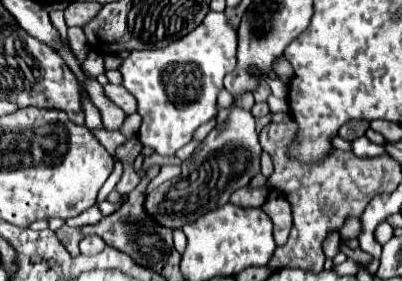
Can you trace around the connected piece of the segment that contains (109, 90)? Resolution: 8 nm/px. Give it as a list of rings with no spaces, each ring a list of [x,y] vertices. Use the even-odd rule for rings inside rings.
[[[107,84],[107,86],[103,86],[103,90],[105,90],[105,96],[107,96],[111,102],[115,102],[125,114],[133,114],[133,112],[137,110],[137,106],[135,106],[135,98],[133,98],[123,86]]]

